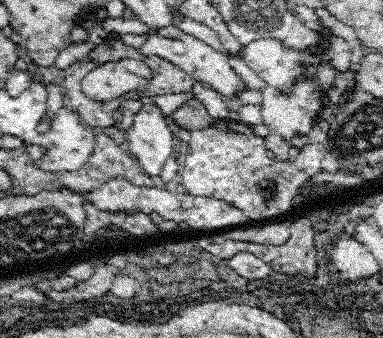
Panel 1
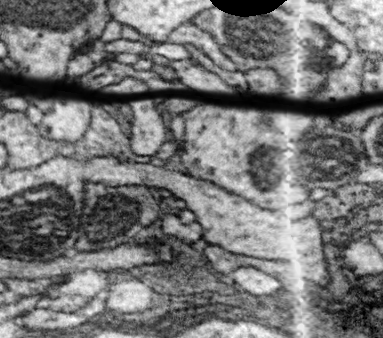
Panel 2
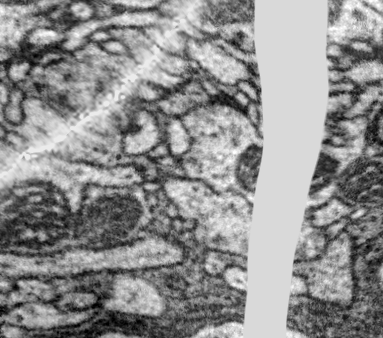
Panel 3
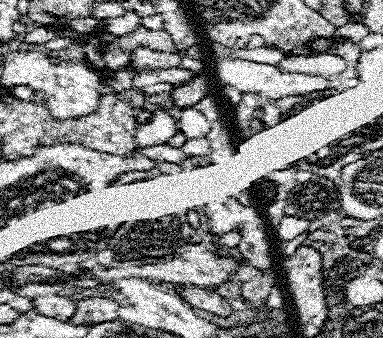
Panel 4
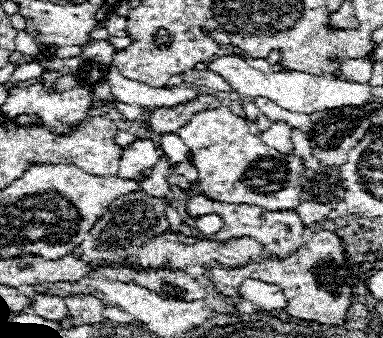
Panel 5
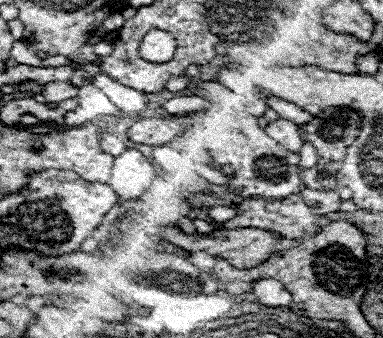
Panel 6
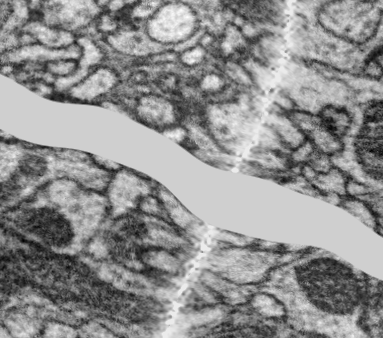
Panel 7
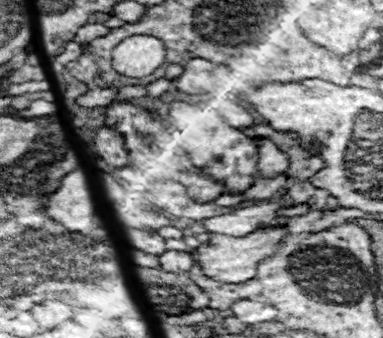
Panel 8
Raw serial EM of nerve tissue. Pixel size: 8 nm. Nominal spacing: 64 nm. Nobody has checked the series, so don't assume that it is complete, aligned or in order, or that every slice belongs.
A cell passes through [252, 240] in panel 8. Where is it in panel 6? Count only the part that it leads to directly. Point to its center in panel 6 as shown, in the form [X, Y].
[245, 247]

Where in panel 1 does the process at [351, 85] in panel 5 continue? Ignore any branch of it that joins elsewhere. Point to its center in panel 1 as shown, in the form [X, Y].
[203, 63]

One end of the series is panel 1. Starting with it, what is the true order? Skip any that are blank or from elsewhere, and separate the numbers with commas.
1, 2, 3, 4, 5, 6, 7, 8

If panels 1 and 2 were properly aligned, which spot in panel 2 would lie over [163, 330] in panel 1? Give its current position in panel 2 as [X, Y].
[165, 336]

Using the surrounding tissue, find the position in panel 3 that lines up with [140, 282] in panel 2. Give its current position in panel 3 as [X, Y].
[144, 281]

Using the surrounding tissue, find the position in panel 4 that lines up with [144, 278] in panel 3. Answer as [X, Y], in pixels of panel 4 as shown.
[168, 292]

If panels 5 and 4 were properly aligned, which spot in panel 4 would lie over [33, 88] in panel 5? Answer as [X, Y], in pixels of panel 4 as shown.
[37, 58]

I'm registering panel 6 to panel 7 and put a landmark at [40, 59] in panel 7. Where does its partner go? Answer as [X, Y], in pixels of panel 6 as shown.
[27, 84]

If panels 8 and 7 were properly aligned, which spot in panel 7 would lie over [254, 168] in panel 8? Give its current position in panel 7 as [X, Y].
[277, 143]

